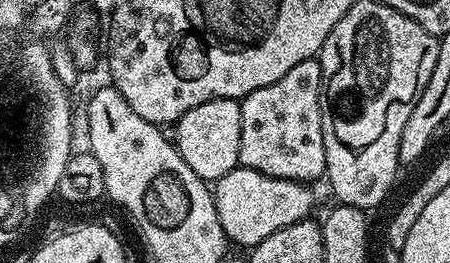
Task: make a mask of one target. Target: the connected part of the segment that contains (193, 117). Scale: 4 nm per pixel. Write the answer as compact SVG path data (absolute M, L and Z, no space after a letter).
M215 98L198 108L190 108L174 123L174 145L176 151L194 168L199 178L215 180L226 176L240 161L238 140L242 136L242 112L240 103L234 98Z

